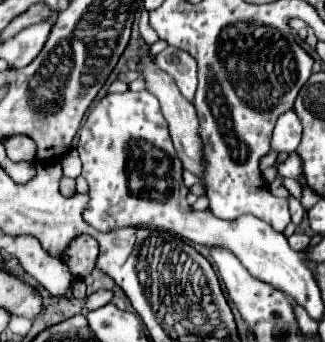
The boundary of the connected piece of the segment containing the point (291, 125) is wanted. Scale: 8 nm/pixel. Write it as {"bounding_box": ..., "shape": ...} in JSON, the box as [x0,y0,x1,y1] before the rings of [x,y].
{"bounding_box":[272,111,302,159],"shape":[[[286,111],[276,121],[274,135],[272,135],[272,151],[280,159],[288,157],[290,153],[296,151],[296,147],[300,143],[300,135],[302,135],[302,125],[300,125],[296,113],[294,111]]]}

